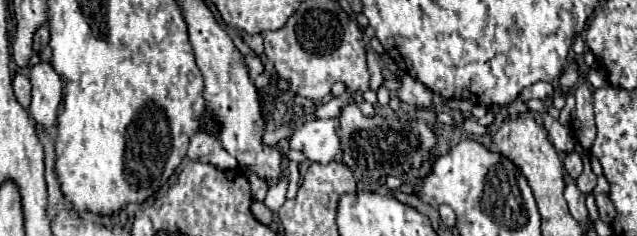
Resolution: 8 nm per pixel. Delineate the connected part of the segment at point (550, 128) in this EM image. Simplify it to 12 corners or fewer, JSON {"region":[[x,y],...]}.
{"region":[[543,104],[543,116],[549,138],[559,152],[575,150],[575,136],[569,128],[561,126],[547,114]]}

